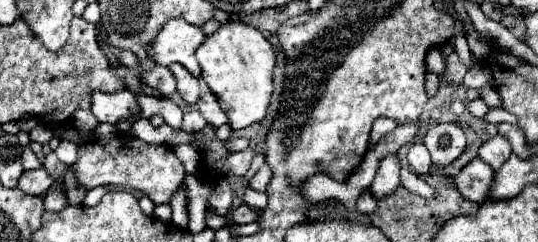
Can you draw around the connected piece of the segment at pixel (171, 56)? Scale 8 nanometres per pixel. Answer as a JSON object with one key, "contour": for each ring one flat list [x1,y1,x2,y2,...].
{"contour":[[182,17,170,19,156,39,146,45,146,55,156,65,170,65,180,63,184,65,194,77,200,77,200,65,194,57,194,51,200,47,200,43,206,39,206,33,202,27,190,25]]}

